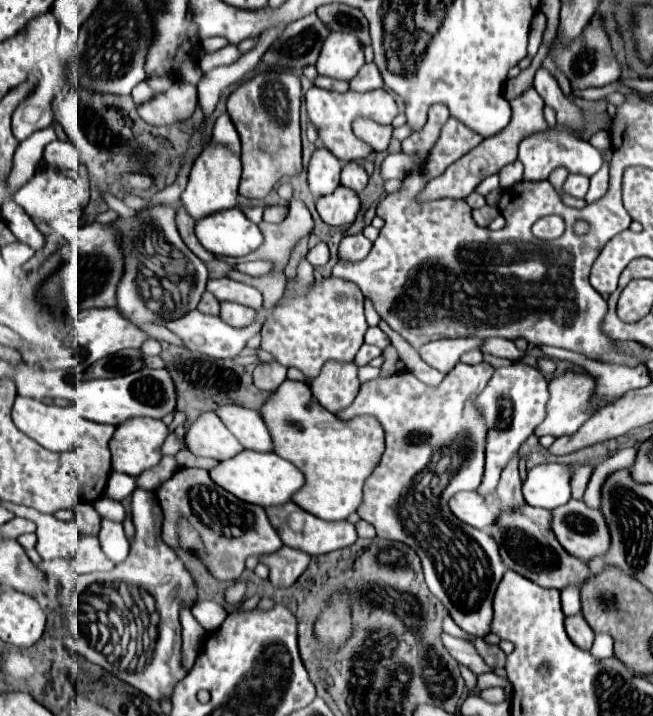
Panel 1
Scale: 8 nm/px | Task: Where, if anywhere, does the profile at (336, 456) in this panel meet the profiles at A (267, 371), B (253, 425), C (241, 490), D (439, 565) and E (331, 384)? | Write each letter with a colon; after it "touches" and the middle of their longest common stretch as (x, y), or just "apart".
A: touches (279, 387)
B: touches (267, 429)
C: touches (296, 467)
D: touches (381, 453)
E: touches (319, 401)

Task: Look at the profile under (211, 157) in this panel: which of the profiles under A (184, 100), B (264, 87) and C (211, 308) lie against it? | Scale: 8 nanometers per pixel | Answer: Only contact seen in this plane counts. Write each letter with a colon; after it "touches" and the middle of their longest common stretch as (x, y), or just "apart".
A: apart
B: touches (241, 174)
C: apart

